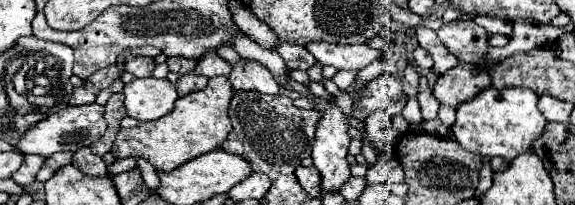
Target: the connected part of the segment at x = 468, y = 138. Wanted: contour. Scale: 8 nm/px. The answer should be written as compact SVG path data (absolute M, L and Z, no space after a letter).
M491 86L471 102L463 102L461 106L457 106L457 120L451 126L451 132L465 150L475 152L483 158L501 156L511 162L519 154L533 152L535 140L539 140L545 130L547 120L543 118L543 114L539 114L537 102L539 96L533 90L505 88L499 92Z

